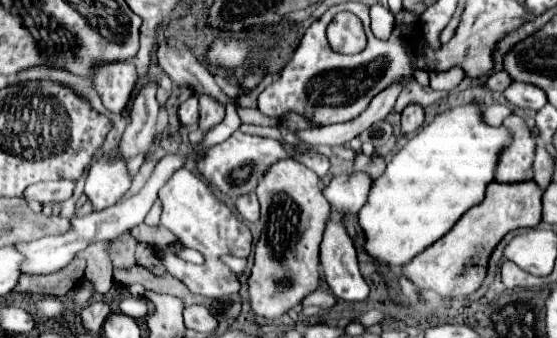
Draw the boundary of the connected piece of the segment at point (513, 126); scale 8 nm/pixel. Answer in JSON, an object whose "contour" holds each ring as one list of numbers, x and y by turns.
{"contour":[[509,115,503,121,503,127,511,131,511,143,507,145,507,149,501,149,495,181,517,183,533,179,531,163,535,155,535,139,529,133,525,121,517,115]]}

